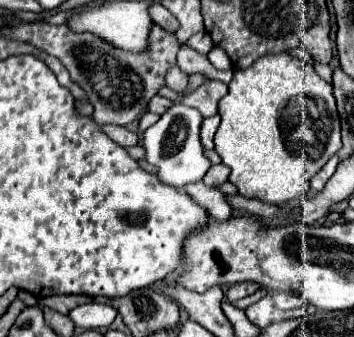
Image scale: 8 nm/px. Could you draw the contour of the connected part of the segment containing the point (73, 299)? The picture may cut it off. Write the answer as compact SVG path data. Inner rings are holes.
M48 296L48 298L38 298L40 306L48 306L60 314L68 314L72 308L90 302L92 298L88 296Z

